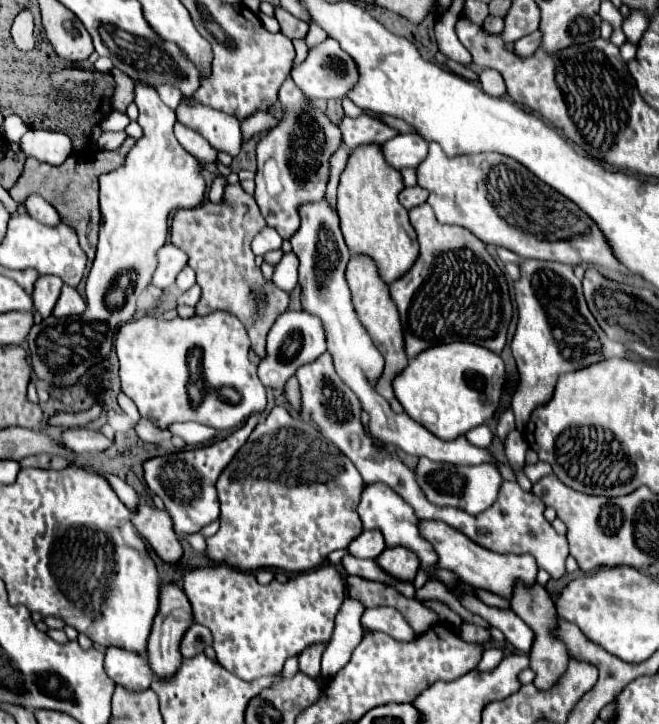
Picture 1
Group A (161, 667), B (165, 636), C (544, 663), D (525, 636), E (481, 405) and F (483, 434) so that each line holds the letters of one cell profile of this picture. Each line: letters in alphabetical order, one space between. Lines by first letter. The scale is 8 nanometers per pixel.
A B
C
D
E
F

